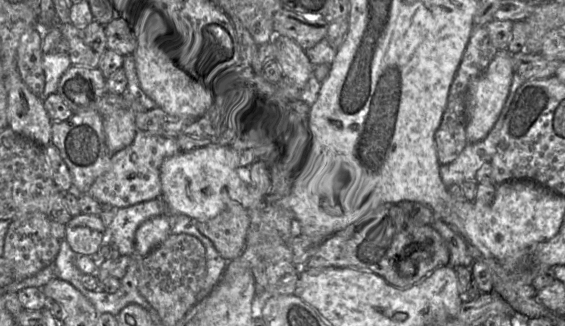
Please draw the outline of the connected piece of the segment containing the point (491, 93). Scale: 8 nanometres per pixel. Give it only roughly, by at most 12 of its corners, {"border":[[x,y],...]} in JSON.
{"border":[[498,51],[471,81],[467,143],[483,140],[507,99],[513,53]]}

